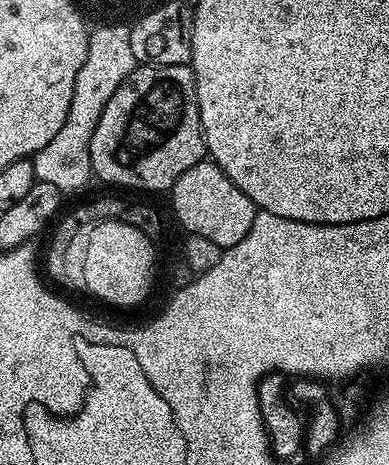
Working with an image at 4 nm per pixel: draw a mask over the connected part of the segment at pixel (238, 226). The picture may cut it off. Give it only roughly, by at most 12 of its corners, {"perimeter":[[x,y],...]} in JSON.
{"perimeter":[[212,161],[171,189],[189,235],[239,245],[258,208]]}

